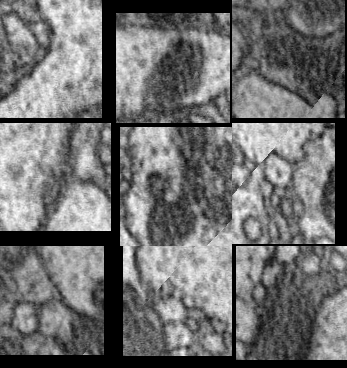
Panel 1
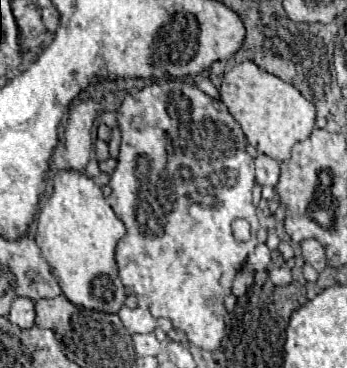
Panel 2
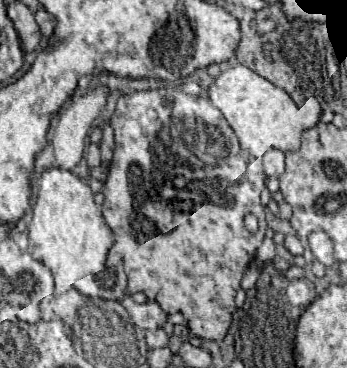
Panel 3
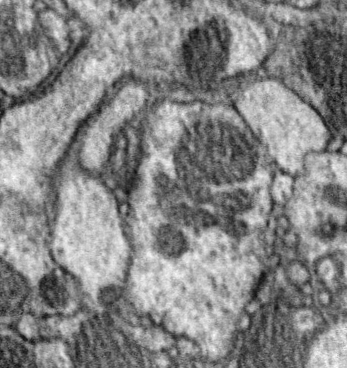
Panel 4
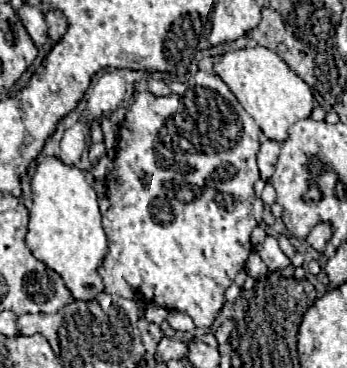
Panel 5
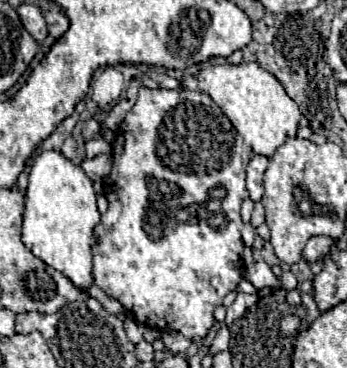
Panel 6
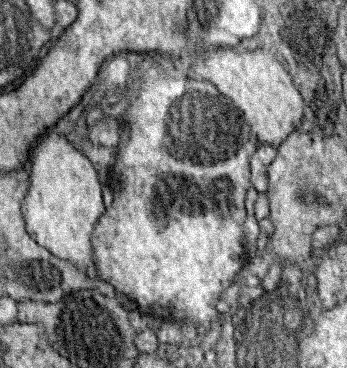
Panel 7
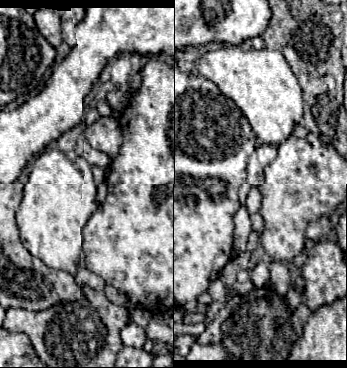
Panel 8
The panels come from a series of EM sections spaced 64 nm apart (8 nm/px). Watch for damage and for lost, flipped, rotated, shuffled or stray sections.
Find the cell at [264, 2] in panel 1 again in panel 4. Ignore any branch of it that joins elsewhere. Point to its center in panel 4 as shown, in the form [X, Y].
[306, 1]

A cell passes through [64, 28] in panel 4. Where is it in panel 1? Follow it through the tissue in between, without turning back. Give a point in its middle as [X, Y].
[21, 48]

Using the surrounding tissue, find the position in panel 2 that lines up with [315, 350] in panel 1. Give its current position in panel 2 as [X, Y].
[283, 359]

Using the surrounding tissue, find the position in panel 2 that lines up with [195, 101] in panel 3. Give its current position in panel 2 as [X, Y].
[203, 95]

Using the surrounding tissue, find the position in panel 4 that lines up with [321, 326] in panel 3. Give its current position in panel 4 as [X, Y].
[326, 353]

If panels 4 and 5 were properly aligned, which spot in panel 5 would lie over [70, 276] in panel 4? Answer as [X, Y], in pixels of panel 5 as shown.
[51, 273]

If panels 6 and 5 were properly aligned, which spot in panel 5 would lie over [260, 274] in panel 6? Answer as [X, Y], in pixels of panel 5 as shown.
[268, 255]

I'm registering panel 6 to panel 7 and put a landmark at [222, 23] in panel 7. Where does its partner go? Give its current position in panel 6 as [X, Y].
[215, 32]

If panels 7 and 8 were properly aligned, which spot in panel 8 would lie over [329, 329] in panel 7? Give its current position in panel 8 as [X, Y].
[315, 327]

